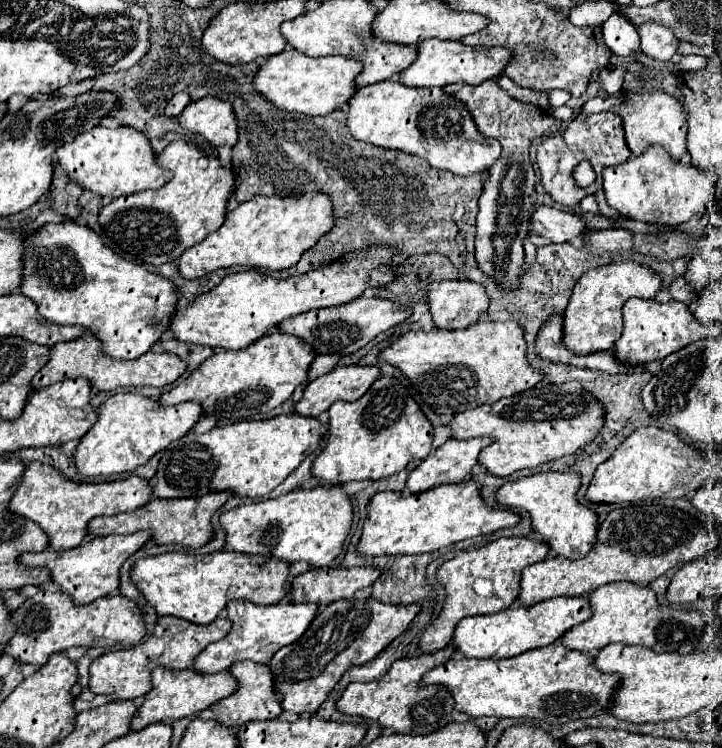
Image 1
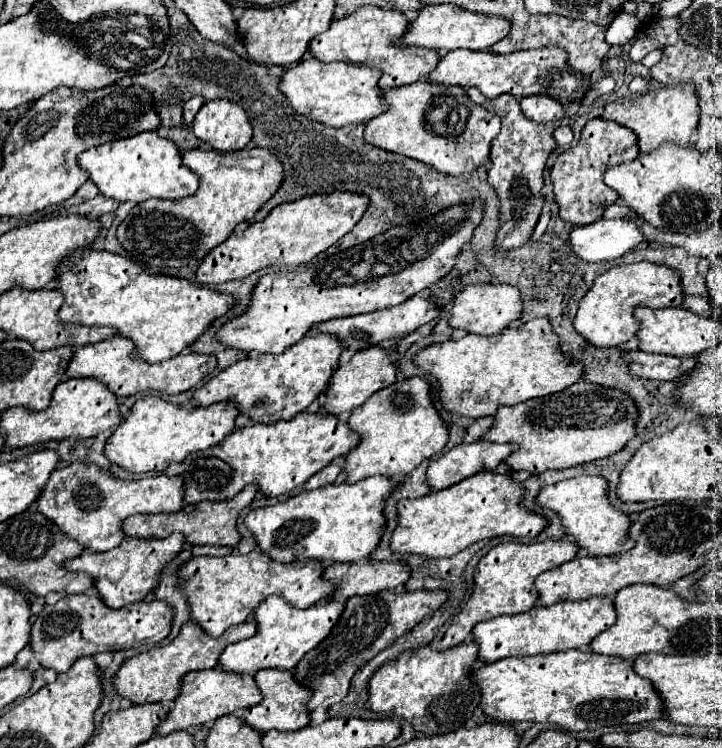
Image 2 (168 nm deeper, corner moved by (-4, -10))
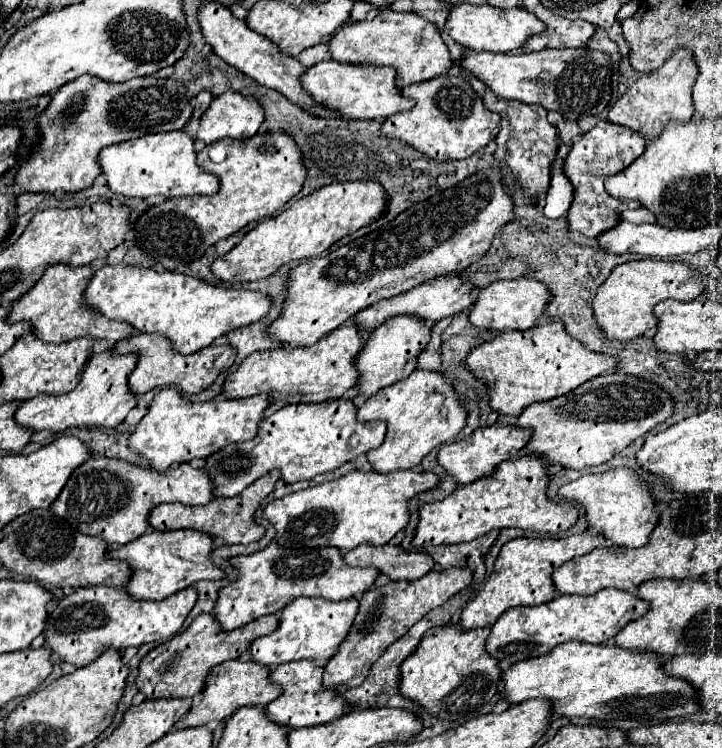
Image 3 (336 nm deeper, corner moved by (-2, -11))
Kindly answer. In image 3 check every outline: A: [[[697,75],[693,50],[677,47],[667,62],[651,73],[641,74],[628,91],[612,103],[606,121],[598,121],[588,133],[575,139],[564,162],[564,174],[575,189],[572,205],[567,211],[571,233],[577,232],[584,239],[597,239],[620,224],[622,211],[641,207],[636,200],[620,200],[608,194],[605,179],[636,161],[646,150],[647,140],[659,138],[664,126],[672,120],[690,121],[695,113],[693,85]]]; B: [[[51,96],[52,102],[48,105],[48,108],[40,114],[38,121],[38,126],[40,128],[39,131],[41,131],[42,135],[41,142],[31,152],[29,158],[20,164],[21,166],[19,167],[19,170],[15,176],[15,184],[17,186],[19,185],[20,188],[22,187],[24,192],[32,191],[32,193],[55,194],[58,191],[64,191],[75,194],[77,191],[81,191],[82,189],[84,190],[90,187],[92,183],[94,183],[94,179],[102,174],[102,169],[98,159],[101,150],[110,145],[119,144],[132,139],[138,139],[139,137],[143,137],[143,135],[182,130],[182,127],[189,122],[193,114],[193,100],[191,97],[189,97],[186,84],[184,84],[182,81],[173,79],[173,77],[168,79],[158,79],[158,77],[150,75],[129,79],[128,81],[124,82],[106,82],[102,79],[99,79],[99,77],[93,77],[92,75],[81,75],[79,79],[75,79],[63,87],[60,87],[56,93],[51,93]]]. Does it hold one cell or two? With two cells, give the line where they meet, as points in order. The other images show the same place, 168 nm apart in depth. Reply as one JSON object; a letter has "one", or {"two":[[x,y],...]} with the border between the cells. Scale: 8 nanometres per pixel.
{"A":{"two":[[606,120],[641,132],[647,139]]},"B":"one"}

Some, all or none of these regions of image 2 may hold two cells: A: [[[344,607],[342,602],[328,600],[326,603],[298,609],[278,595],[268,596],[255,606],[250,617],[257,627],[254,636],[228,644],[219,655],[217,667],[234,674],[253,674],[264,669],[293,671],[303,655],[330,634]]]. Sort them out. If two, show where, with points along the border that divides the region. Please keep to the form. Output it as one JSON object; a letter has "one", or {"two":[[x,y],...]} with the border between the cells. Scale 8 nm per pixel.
{"A":"one"}

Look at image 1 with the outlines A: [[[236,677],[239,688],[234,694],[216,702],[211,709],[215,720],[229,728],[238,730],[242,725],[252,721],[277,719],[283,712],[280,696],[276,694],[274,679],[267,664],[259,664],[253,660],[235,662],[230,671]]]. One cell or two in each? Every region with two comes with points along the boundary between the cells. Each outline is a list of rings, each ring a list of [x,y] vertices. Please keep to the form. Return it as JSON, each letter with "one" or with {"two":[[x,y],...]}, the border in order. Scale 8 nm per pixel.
{"A":"one"}

